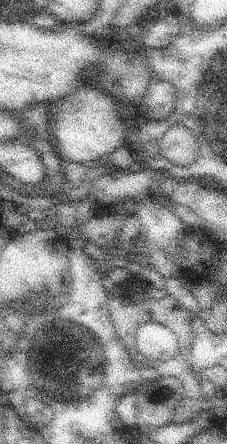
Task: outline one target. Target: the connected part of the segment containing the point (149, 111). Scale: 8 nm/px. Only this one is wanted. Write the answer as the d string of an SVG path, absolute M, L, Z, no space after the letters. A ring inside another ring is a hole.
M153 79L145 96L142 115L147 120L165 120L175 110L177 90L169 82Z

